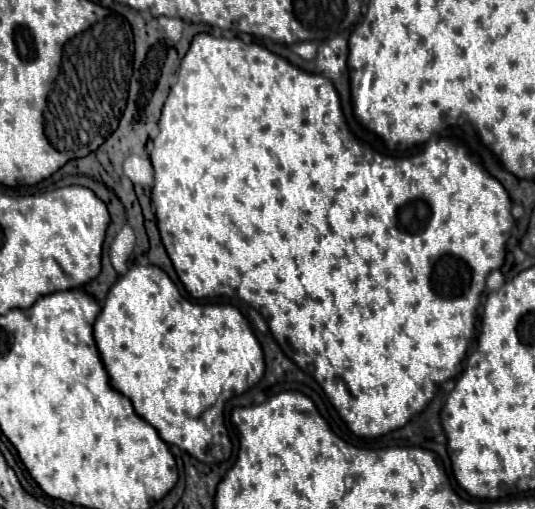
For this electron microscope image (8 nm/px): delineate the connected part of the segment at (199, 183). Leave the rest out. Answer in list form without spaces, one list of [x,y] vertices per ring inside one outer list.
[[[200,33],[192,39],[190,49],[180,63],[178,79],[166,97],[160,117],[160,133],[154,139],[150,159],[156,173],[152,205],[156,209],[160,237],[188,293],[196,299],[222,295],[238,297],[258,309],[262,317],[270,319],[270,331],[276,341],[284,343],[284,355],[296,361],[302,371],[320,383],[354,435],[380,437],[404,427],[412,415],[424,411],[440,383],[461,371],[461,363],[474,337],[476,309],[486,287],[486,277],[490,271],[504,265],[506,243],[514,229],[508,191],[486,171],[482,161],[474,157],[462,141],[446,137],[428,141],[418,153],[408,157],[384,155],[370,143],[352,135],[340,107],[340,95],[324,75],[306,73],[262,45],[246,45],[238,37],[226,39]]]

